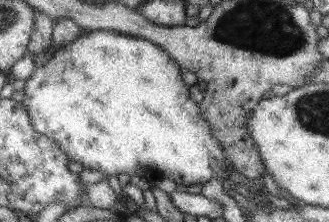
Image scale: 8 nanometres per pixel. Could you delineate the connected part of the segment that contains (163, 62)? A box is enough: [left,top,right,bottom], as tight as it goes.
[20,29,228,187]

